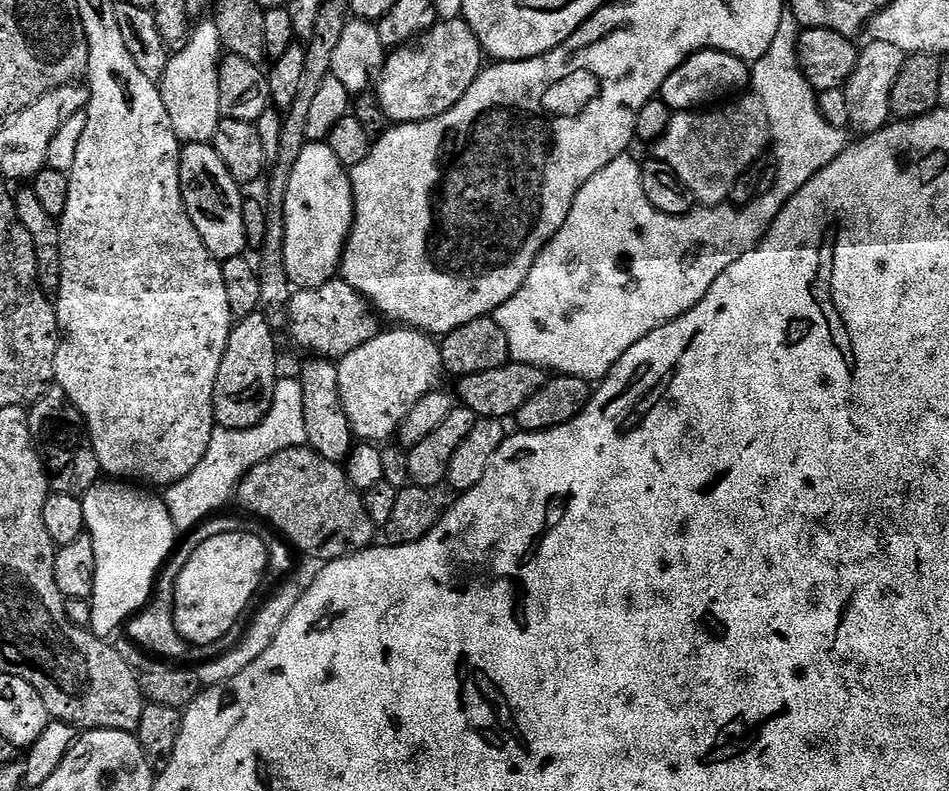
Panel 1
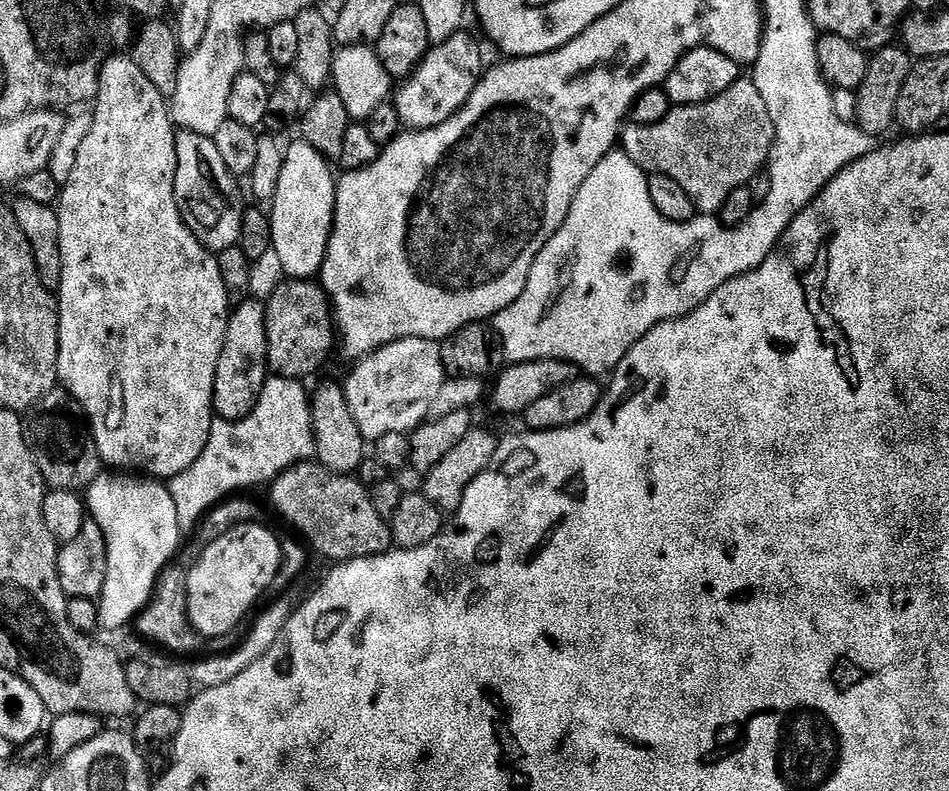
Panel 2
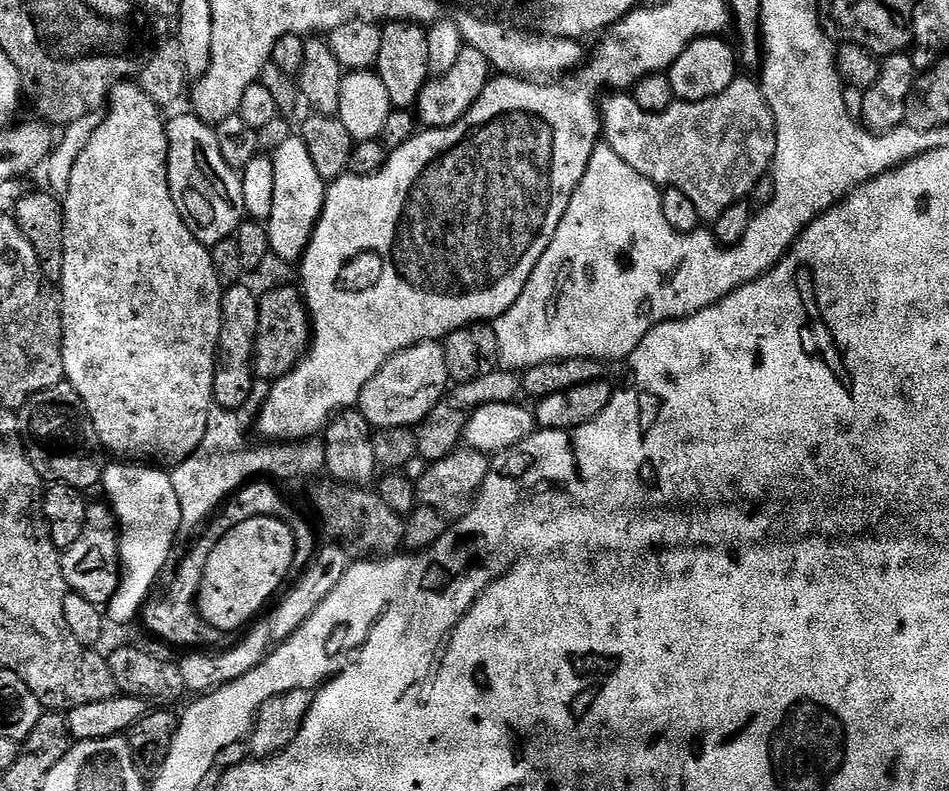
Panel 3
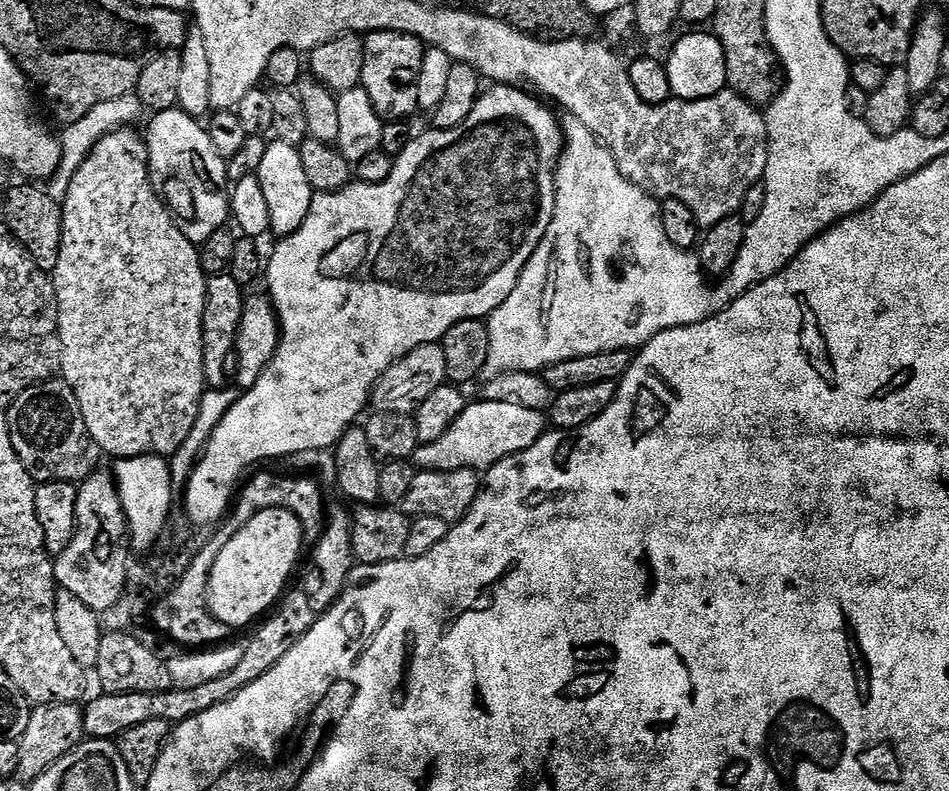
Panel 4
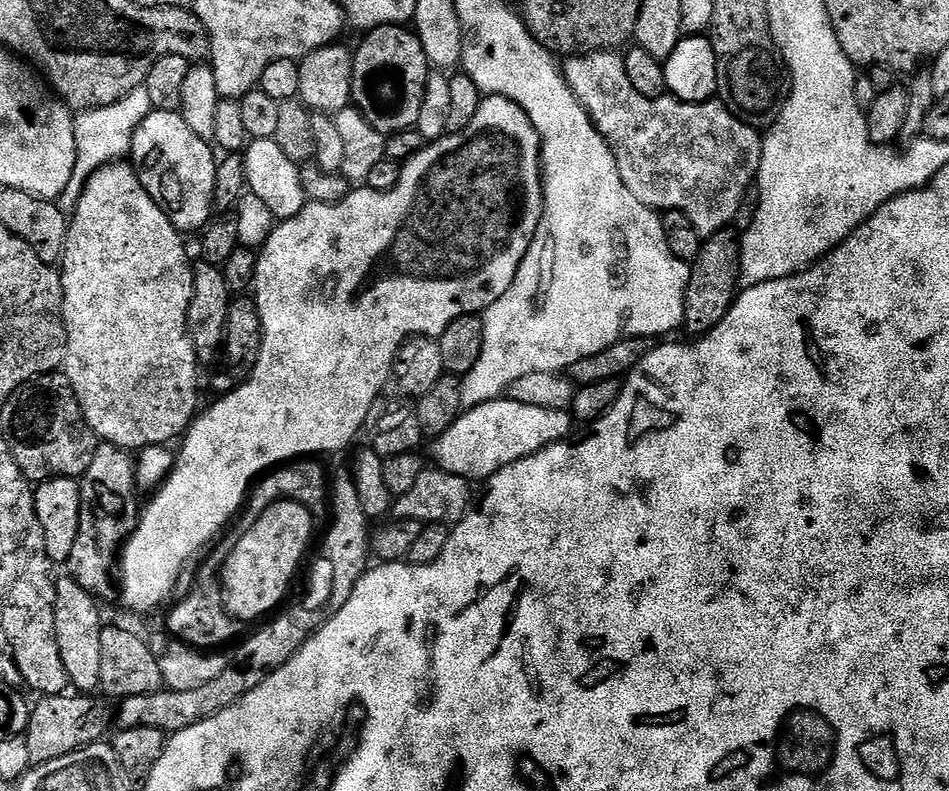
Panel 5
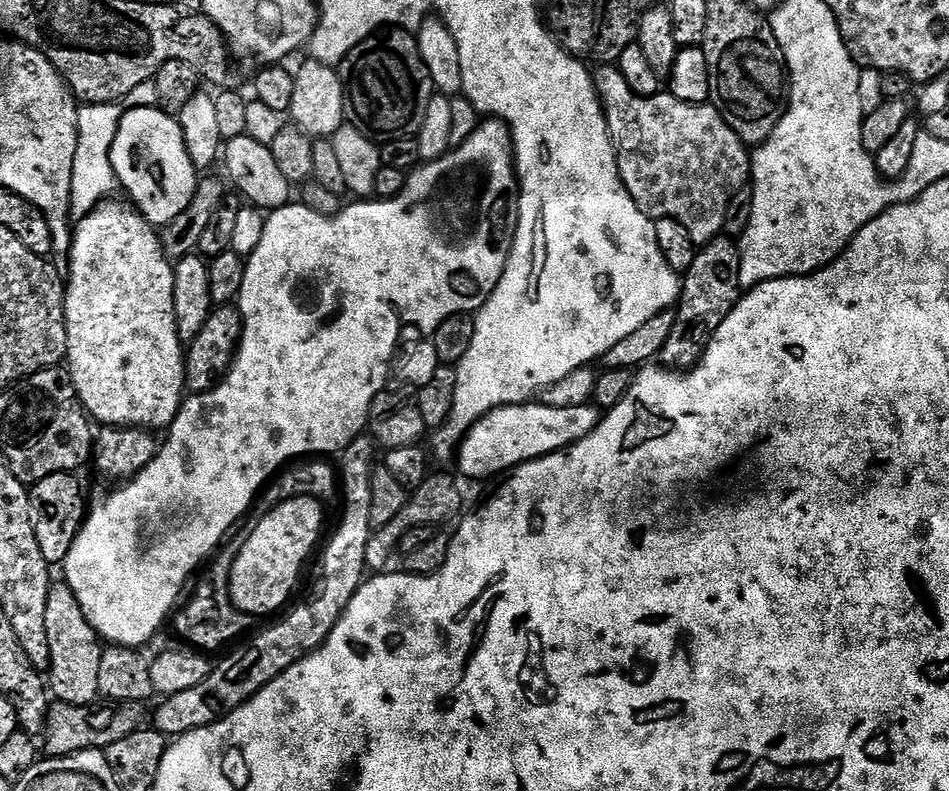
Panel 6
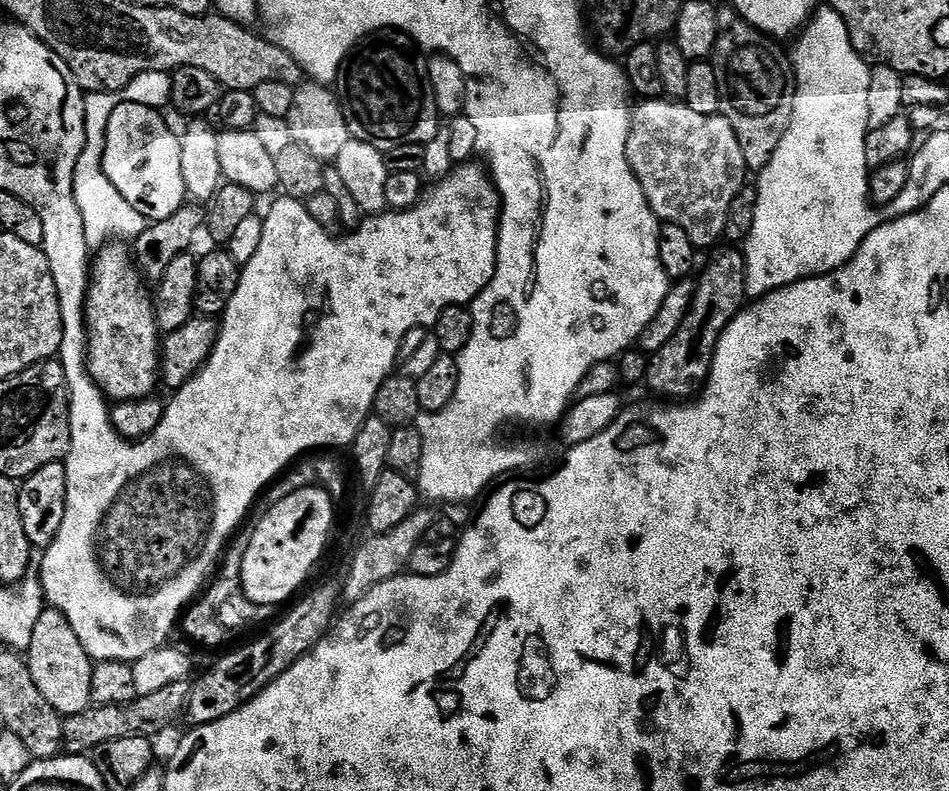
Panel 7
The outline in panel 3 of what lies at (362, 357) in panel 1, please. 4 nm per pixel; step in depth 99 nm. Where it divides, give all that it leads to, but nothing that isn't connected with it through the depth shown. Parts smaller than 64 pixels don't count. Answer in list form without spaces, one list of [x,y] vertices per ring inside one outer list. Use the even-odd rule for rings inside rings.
[[[427,340],[394,353],[380,367],[378,374],[374,374],[370,382],[366,382],[360,395],[358,411],[373,429],[411,429],[422,423],[426,414],[430,414],[430,410],[434,410],[436,405],[445,399],[449,384],[443,343]]]

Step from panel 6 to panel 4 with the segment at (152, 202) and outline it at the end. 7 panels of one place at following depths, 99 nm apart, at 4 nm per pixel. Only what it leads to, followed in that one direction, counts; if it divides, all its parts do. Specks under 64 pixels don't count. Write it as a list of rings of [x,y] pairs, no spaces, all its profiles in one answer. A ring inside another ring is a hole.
[[[179,107],[155,113],[151,119],[148,136],[146,132],[146,147],[152,189],[164,201],[185,238],[202,246],[210,234],[225,227],[230,220],[225,157],[214,150],[207,127],[197,117],[181,112]]]

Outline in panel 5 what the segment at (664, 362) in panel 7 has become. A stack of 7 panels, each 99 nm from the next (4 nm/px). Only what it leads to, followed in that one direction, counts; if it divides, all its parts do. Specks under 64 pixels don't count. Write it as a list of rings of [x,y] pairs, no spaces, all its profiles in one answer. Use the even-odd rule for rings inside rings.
[[[731,227],[715,232],[714,235],[707,237],[701,243],[698,258],[691,261],[688,285],[684,291],[684,322],[682,325],[683,331],[689,332],[689,337],[699,338],[710,330],[714,330],[714,326],[718,326],[718,322],[722,322],[722,318],[726,318],[726,314],[732,309],[732,301],[737,295],[740,282],[741,237],[739,235],[735,236],[735,234],[737,235]]]

